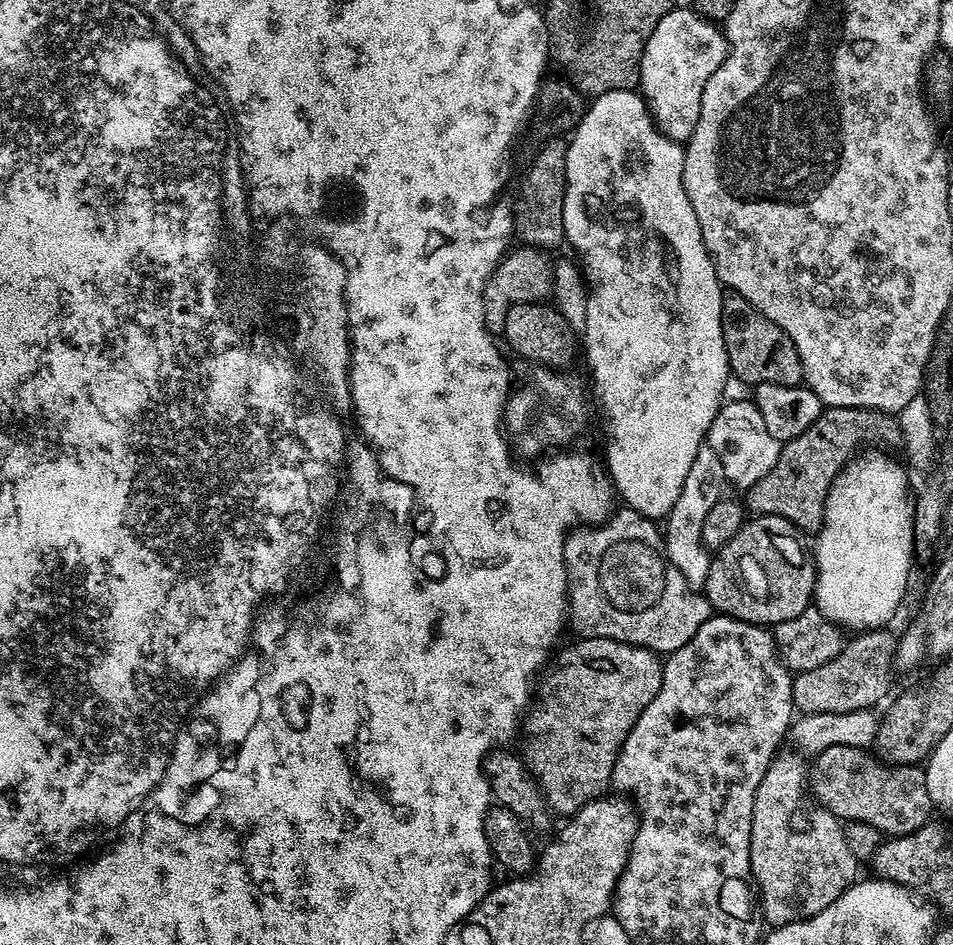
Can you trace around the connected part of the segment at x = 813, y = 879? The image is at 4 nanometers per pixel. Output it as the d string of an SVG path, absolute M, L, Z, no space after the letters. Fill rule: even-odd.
M791 750L792 752L784 751L777 751L776 755L772 757L762 782L758 782L758 790L754 794L754 814L750 822L750 866L752 867L752 878L758 889L763 923L772 928L781 928L783 924L789 924L795 920L808 920L814 914L826 910L826 906L830 906L830 902L834 902L834 898L841 896L858 879L858 873L856 873L858 863L854 854L850 852L850 847L847 846L846 838L844 837L845 825L827 808L816 803L810 791L810 768L807 763L804 765L805 757L796 750Z

